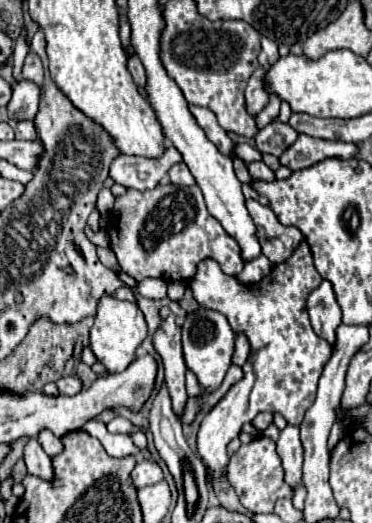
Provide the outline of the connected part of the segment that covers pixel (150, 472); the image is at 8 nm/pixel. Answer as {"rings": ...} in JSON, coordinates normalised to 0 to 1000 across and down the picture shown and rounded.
{"rings":[[[376,876],[349,910],[355,910],[355,922],[360,922],[366,933],[387,933],[387,929],[409,929],[409,925],[430,922],[435,918],[435,899],[419,883]]]}

